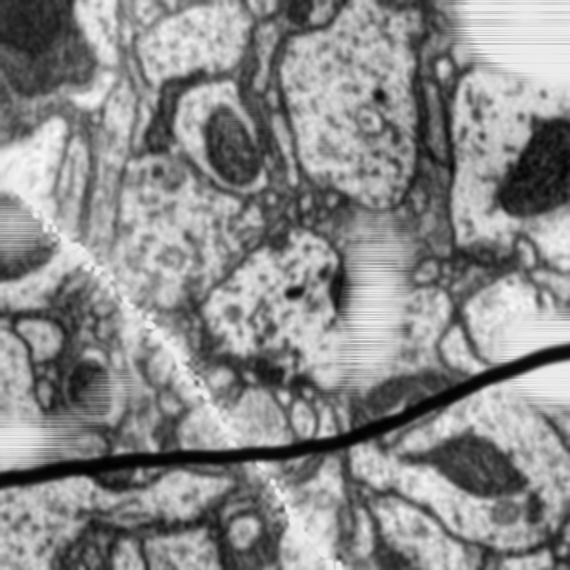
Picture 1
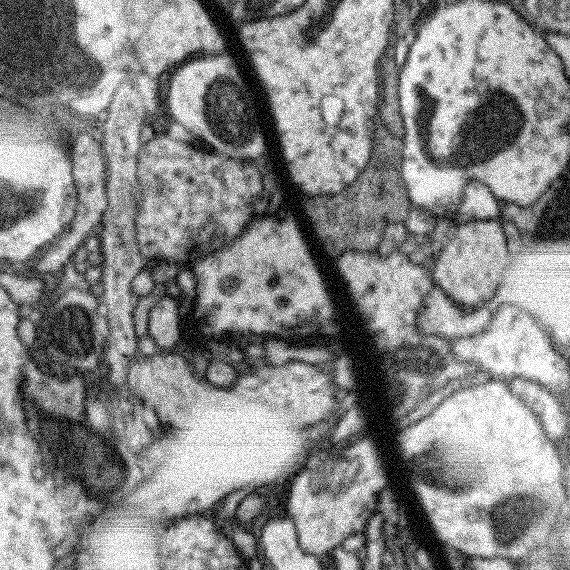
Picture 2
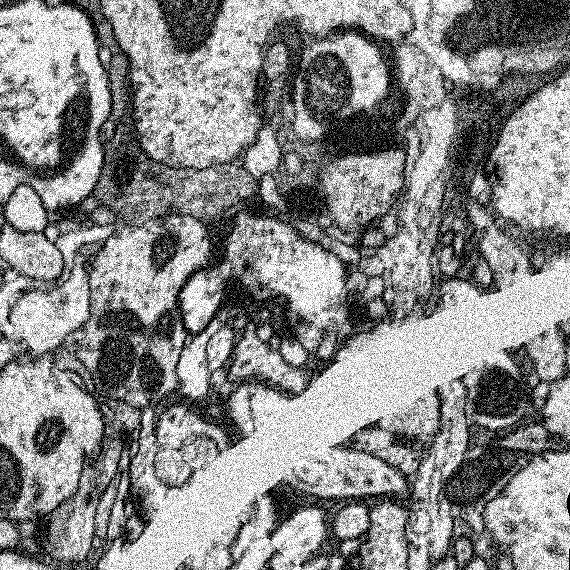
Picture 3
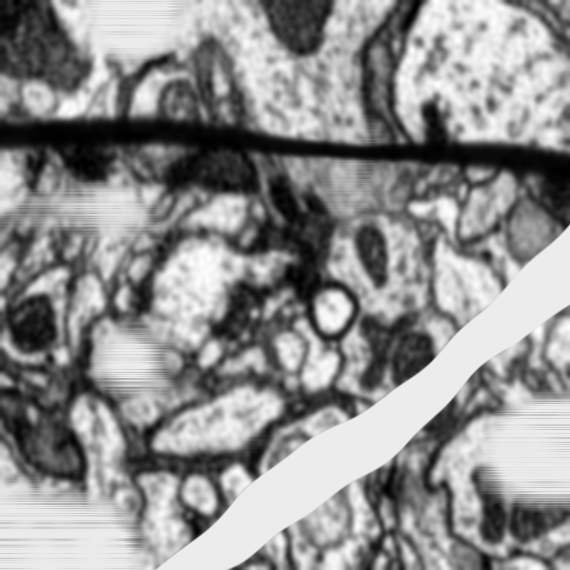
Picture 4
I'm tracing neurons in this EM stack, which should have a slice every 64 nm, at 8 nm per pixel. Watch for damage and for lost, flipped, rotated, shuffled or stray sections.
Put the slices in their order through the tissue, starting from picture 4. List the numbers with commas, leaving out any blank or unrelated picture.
4, 3, 2, 1

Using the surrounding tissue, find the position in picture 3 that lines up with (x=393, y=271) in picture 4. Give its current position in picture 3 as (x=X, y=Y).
(x=139, y=271)

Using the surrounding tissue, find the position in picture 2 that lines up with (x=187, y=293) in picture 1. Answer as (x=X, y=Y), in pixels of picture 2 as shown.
(x=186, y=259)

